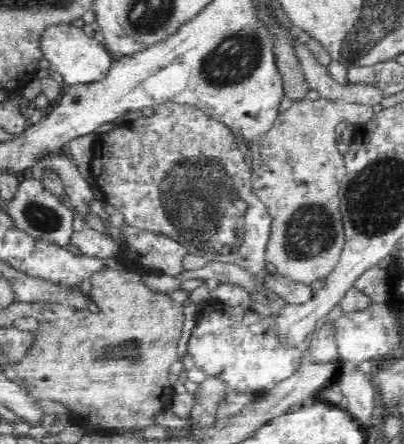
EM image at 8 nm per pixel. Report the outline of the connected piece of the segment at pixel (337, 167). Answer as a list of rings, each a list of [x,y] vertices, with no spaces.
[[[303,96],[297,101],[292,101],[292,106],[285,109],[283,113],[277,114],[269,131],[263,132],[258,138],[250,141],[249,149],[251,149],[251,151],[249,162],[250,167],[252,168],[253,191],[257,194],[257,197],[265,203],[269,210],[270,217],[272,218],[266,260],[270,267],[274,266],[276,268],[276,271],[279,274],[290,277],[299,283],[311,284],[315,280],[326,278],[338,264],[346,239],[338,192],[340,190],[340,183],[346,174],[346,165],[344,156],[341,155],[339,149],[337,149],[337,143],[339,141],[337,141],[337,138],[335,137],[335,127],[337,127],[341,121],[347,121],[355,125],[364,124],[373,117],[373,114],[373,108],[364,103],[346,102],[345,100],[327,100],[327,98],[323,96],[320,96],[319,99],[313,100],[309,99],[307,96]]]

